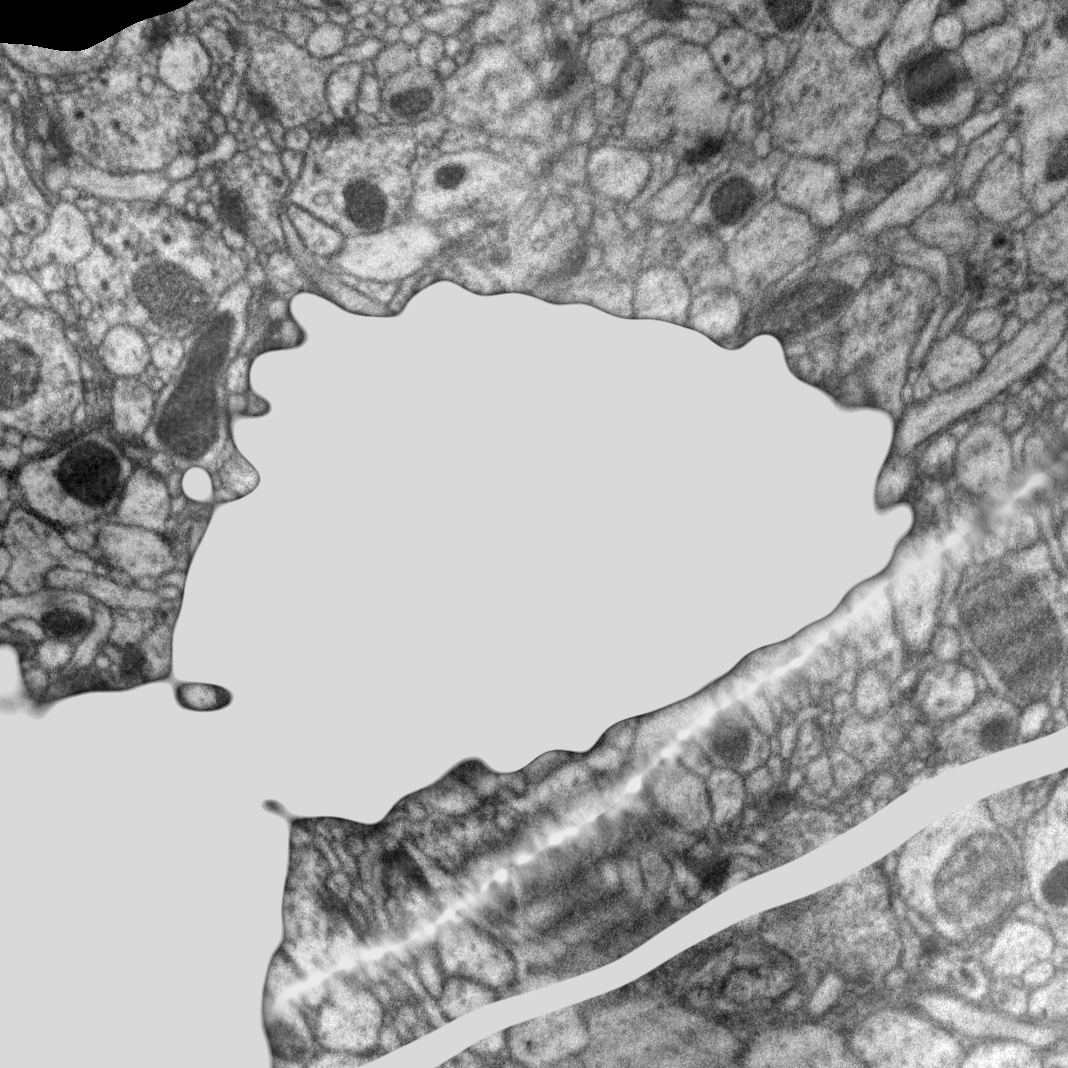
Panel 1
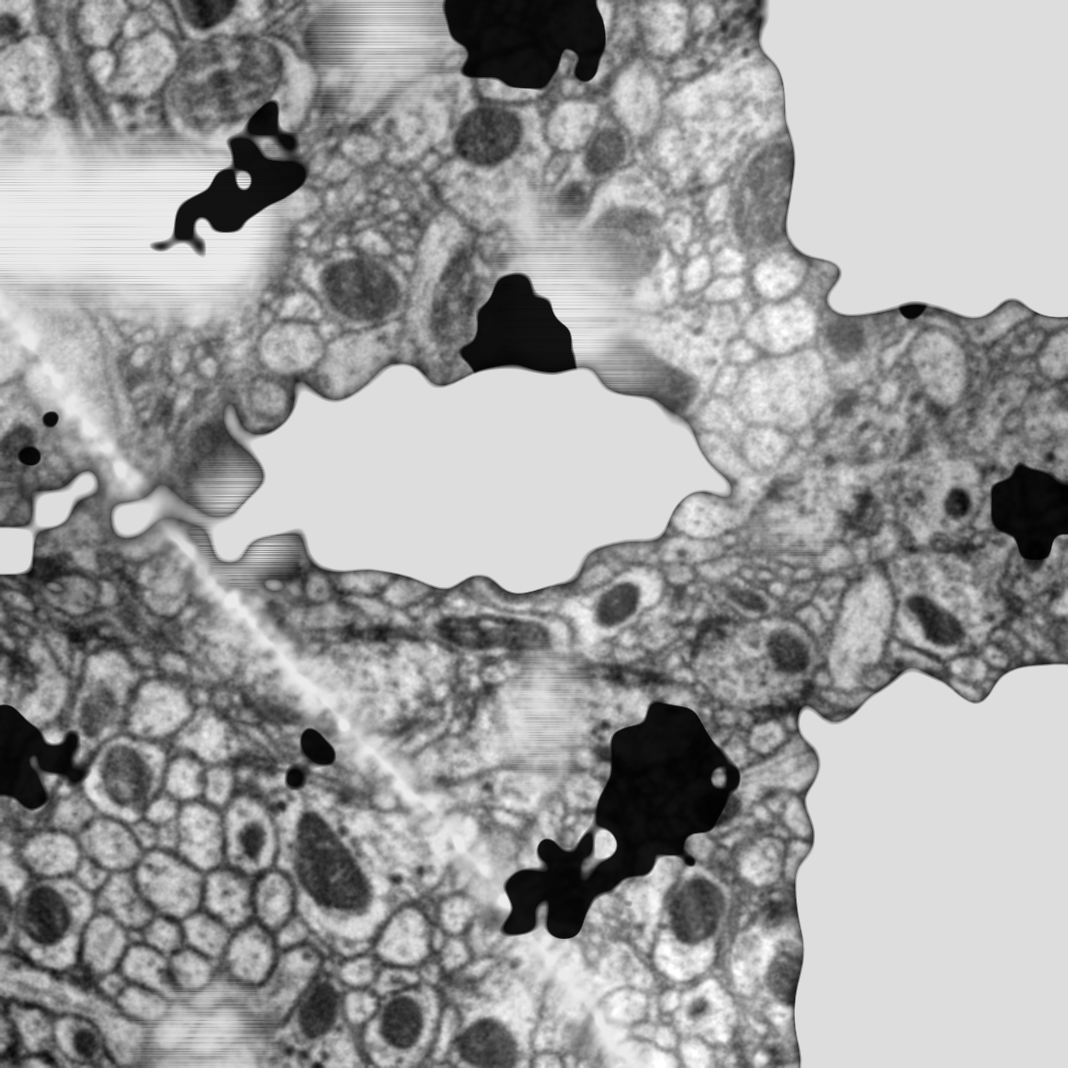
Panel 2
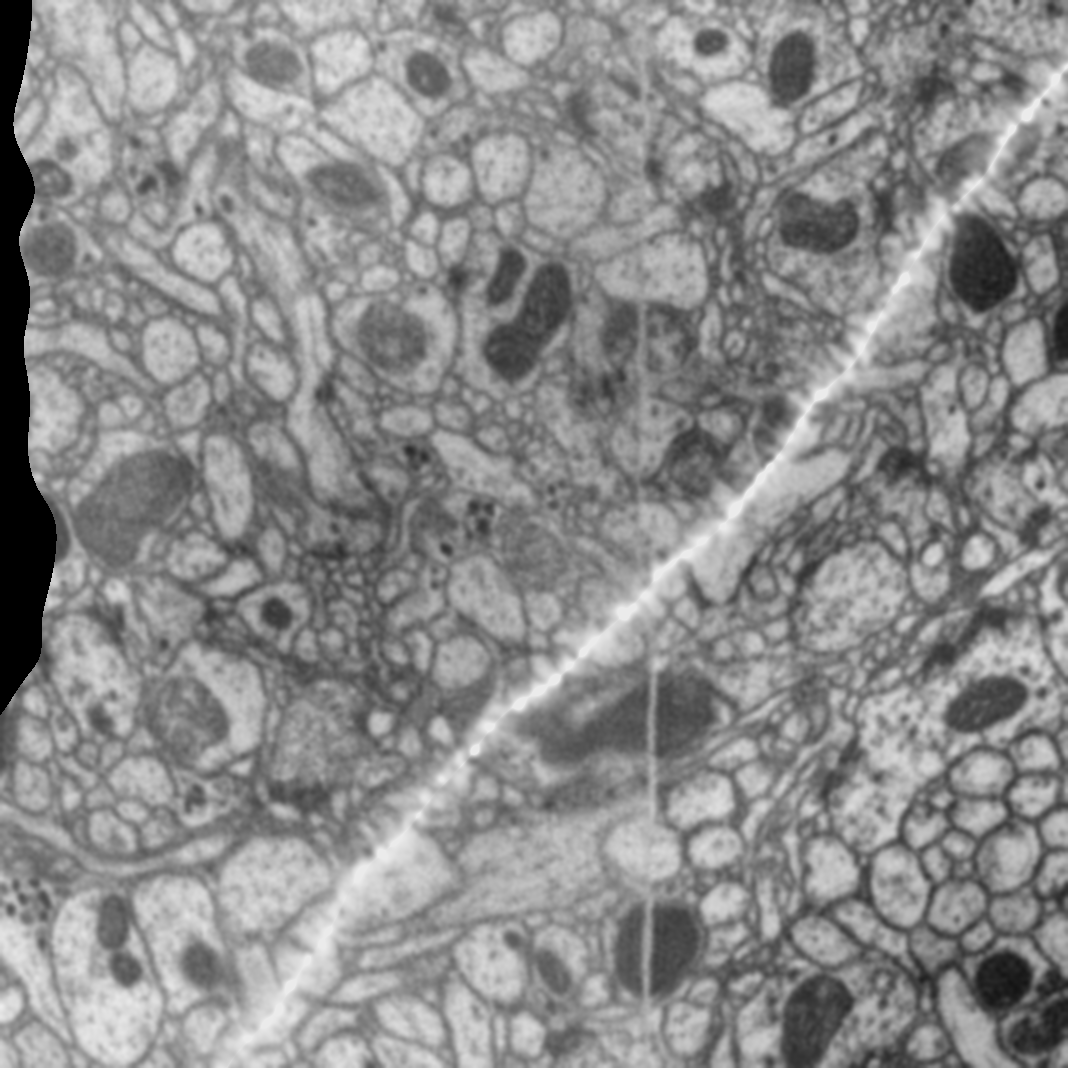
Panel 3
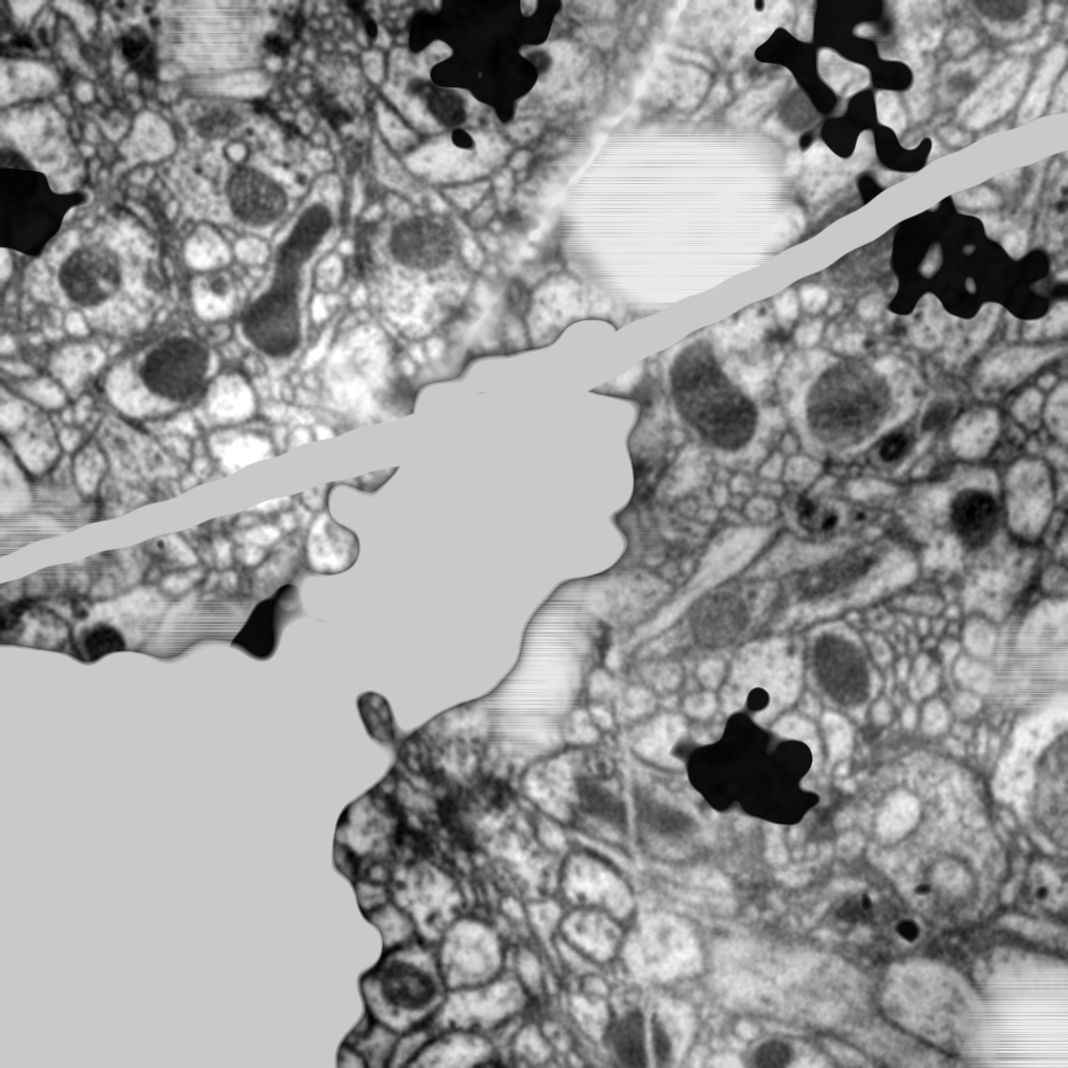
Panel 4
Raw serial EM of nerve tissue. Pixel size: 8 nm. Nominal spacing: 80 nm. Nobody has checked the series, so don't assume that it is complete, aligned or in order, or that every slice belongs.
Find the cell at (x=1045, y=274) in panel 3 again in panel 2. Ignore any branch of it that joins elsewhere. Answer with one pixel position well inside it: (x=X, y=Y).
(x=761, y=864)

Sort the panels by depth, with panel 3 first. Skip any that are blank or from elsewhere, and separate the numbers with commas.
3, 1, 4, 2

